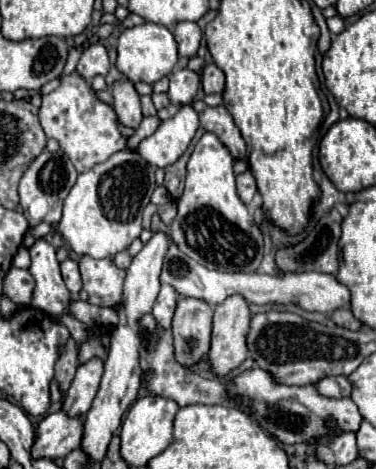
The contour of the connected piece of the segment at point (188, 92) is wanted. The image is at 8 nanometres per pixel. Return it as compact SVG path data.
M183 68L179 72L173 72L169 76L169 98L173 104L177 106L183 106L183 104L191 104L193 96L197 94L199 90L199 74L189 70L189 68Z

